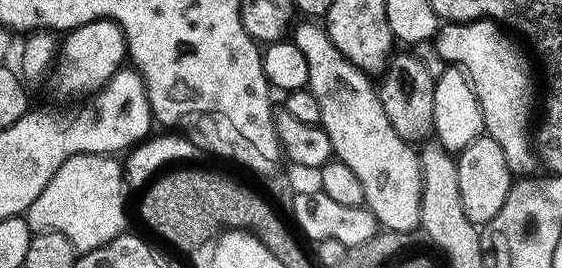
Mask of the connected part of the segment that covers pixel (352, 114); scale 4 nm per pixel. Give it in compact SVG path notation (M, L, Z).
M303 20L291 34L291 40L301 50L308 67L307 89L315 96L320 108L320 126L329 136L332 155L341 161L359 177L364 188L364 205L377 218L386 230L412 233L420 225L420 206L422 196L422 172L418 151L405 138L400 137L392 128L387 114L383 111L380 93L369 80L370 75L358 66L351 64L334 46L330 36L322 25L311 20Z

